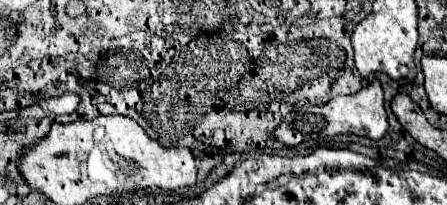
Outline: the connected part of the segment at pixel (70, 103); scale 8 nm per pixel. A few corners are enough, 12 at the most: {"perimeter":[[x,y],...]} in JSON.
{"perimeter":[[66,93],[48,99],[50,115],[70,115],[76,111],[78,95]]}

